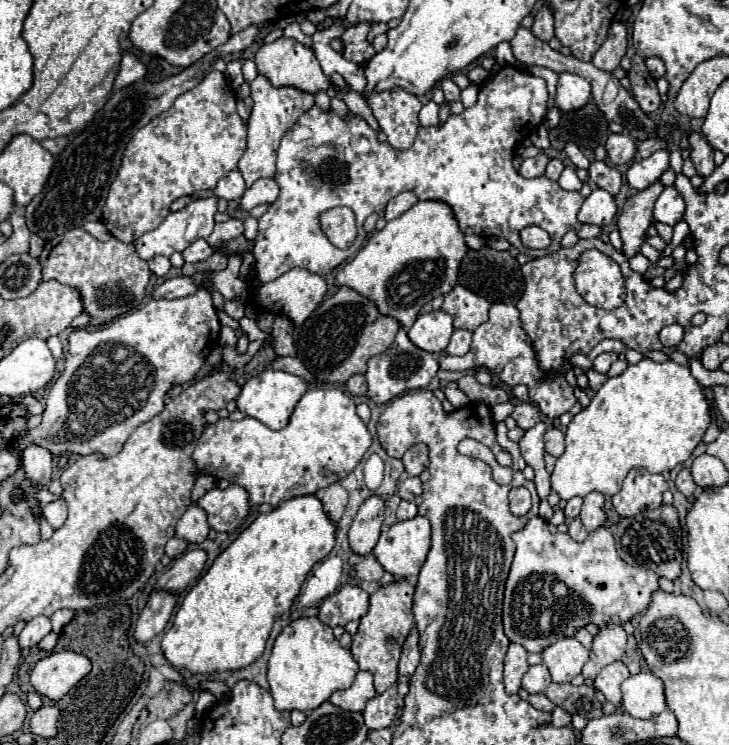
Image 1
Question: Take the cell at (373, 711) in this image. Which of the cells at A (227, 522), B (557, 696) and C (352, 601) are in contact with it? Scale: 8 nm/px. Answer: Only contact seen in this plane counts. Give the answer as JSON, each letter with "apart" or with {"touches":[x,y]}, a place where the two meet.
{"A":"apart","B":"apart","C":"apart"}

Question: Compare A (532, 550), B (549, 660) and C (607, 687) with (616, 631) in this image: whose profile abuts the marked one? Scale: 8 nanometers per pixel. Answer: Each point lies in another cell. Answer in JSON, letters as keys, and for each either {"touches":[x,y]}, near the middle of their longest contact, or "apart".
{"A":{"touches":[611,623]},"B":{"touches":[586,662]},"C":{"touches":[606,665]}}

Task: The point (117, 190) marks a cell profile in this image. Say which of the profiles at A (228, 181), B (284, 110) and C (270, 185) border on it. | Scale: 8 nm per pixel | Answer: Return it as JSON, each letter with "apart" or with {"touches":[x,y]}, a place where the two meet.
{"A":{"touches":[215,185]},"B":{"touches":[244,148]},"C":"apart"}

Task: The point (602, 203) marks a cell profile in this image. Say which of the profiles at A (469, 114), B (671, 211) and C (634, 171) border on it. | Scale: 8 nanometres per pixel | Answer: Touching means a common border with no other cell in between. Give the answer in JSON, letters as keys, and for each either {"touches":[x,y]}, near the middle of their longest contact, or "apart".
{"A":{"touches":[578,211]},"B":"apart","C":"apart"}

